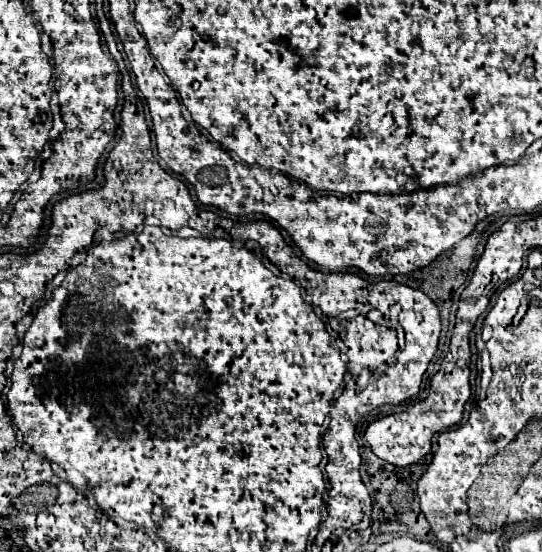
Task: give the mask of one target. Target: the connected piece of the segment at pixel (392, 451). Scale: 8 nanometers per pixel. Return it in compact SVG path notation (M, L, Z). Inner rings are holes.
M455 351L453 357L443 359L439 373L431 381L431 393L425 401L403 413L393 413L371 422L364 432L364 437L373 453L383 461L393 465L409 465L413 461L419 461L431 451L431 439L435 433L441 433L447 427L461 423L463 405L470 396L470 369L463 365L463 361L457 363L457 351Z

